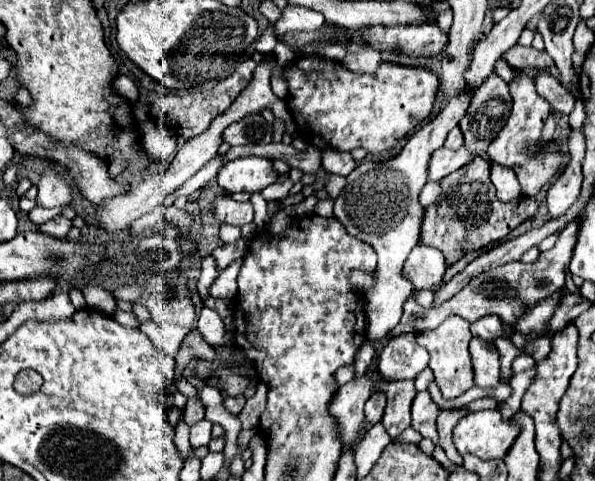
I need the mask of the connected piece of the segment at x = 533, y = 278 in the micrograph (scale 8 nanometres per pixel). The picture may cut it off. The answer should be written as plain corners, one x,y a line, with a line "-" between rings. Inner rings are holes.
569,222
567,228
559,232
555,246
551,250
539,254
539,258
533,264
509,262
509,264
503,264
489,272
483,272
477,278
473,278
459,294
455,294
451,300
447,300
445,304
441,304
437,308
423,308
413,298
409,298
405,302
405,312
403,312
401,322
423,332
423,330
431,330
431,328
439,326
451,312
465,318
467,322
475,322
483,316
495,314
501,318
503,324
513,328
517,318
521,318
535,304
549,298
551,294
563,292
565,278
567,278
567,266
571,262
571,250
575,246
575,234
579,234
579,222

